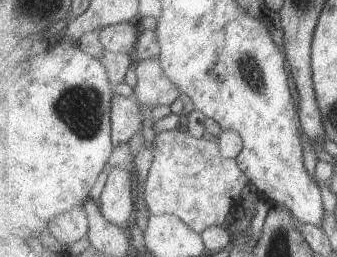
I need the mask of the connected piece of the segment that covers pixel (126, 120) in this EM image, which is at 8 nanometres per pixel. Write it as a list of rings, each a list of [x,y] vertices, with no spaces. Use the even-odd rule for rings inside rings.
[[[115,95],[112,102],[112,142],[114,148],[127,144],[130,138],[142,132],[144,114],[141,103],[134,97]]]

